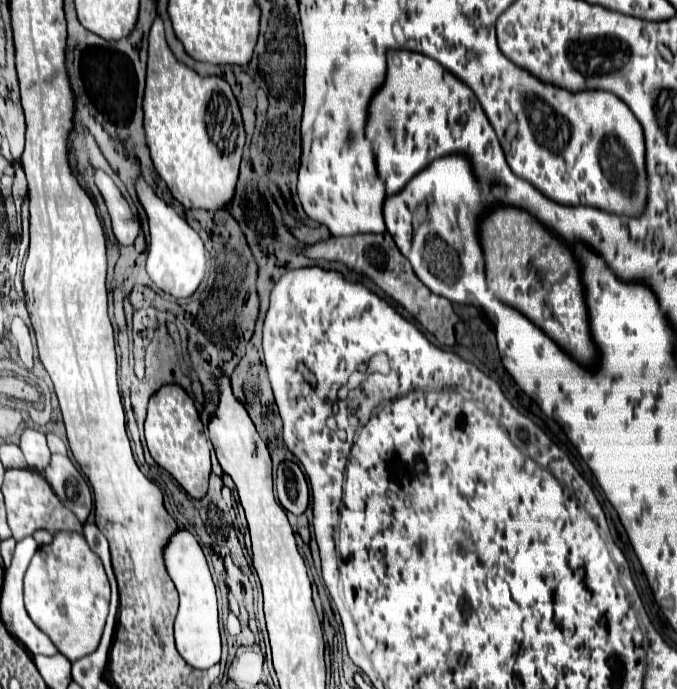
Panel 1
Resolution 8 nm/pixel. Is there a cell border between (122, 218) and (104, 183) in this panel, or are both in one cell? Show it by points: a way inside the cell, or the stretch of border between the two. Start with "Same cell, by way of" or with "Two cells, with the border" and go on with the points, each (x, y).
Same cell, by way of (113, 201)

